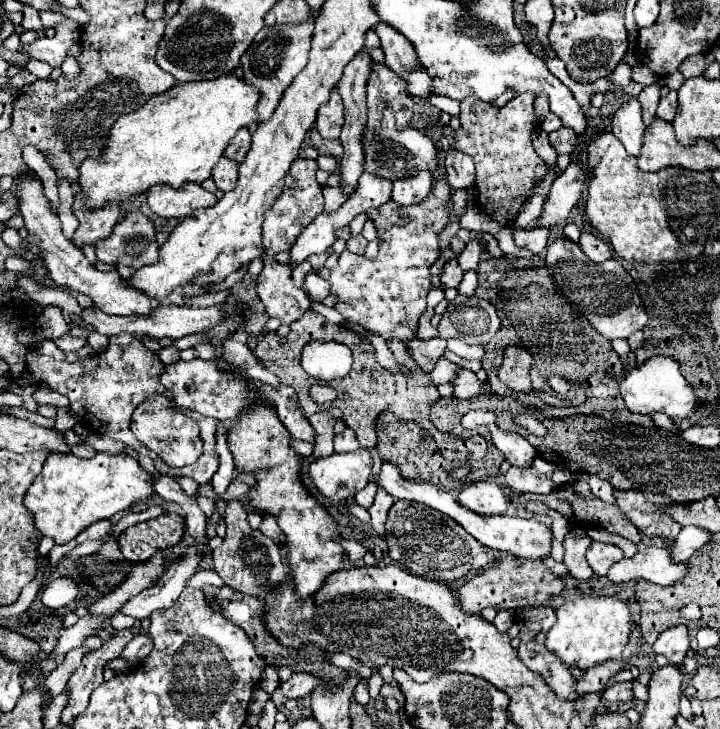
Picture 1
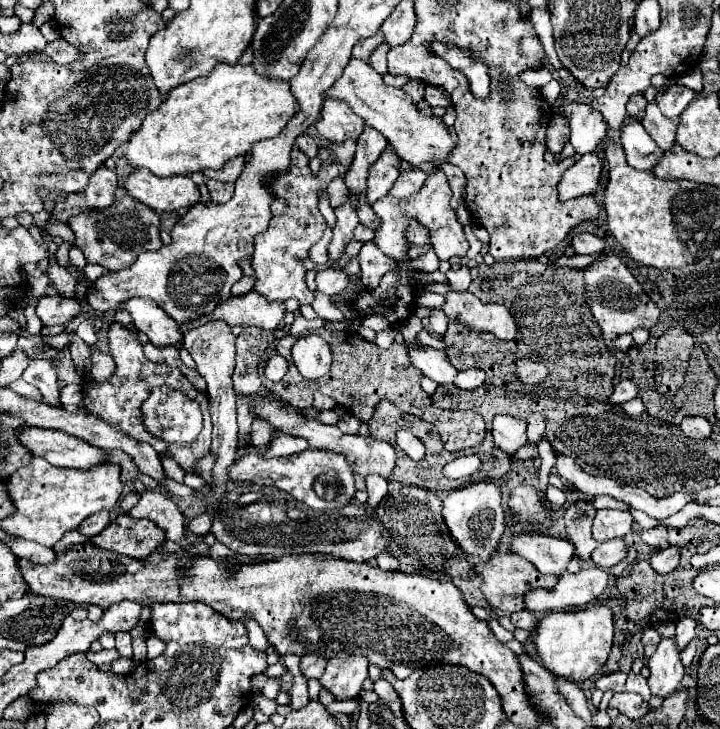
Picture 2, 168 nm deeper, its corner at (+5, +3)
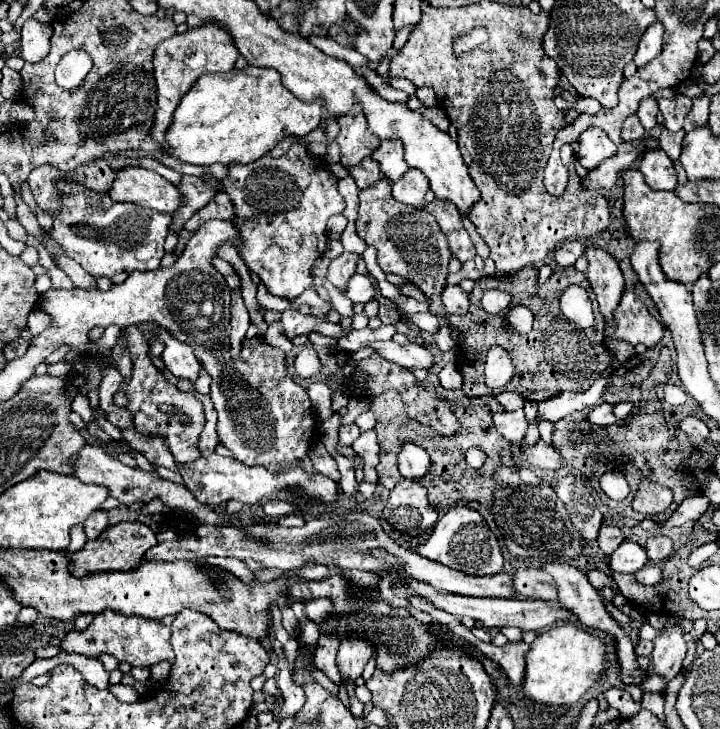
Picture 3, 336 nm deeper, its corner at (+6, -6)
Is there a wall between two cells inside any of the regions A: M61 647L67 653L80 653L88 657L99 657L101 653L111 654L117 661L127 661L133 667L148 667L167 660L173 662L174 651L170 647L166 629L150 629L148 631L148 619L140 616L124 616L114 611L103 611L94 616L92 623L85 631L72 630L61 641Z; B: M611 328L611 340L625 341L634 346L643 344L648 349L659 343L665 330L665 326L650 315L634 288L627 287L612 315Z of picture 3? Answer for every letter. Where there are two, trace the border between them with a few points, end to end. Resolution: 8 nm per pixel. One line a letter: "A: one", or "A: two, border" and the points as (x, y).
A: one
B: one

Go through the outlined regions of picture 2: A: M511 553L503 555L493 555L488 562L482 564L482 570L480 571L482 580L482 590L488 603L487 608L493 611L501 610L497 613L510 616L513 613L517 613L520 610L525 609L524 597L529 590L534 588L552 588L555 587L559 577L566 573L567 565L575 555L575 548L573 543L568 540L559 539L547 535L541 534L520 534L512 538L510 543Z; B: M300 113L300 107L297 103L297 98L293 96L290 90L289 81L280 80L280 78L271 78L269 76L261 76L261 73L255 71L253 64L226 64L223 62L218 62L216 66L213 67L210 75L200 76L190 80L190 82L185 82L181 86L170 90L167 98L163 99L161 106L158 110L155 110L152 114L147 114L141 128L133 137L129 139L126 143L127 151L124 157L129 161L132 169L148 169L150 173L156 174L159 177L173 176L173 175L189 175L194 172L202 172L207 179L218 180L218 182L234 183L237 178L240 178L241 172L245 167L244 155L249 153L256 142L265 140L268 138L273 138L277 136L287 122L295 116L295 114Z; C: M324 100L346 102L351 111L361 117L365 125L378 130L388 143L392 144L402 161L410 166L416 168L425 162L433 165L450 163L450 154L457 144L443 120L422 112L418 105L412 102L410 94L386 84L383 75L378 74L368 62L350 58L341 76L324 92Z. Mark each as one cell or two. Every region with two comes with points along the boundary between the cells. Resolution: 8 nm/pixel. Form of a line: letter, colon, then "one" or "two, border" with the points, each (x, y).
A: two, border (511, 552), (528, 559), (542, 573), (558, 577)
B: two, border (243, 156), (236, 155), (216, 169), (205, 168), (201, 171)
C: one

